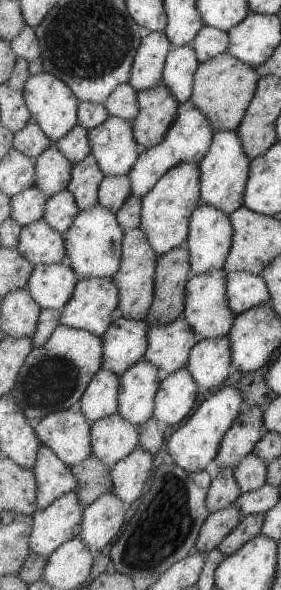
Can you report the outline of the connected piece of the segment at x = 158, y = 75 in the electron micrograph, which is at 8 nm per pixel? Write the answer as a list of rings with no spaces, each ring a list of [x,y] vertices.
[[[165,32],[151,33],[143,39],[131,71],[129,83],[137,92],[162,84],[168,54],[174,46]]]

